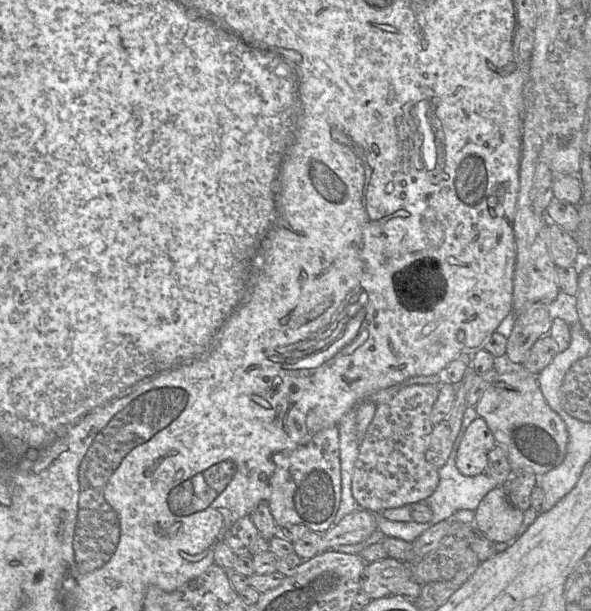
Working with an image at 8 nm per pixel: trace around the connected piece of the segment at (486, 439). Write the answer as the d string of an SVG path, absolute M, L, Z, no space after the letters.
M477 417L466 429L456 454L456 467L465 476L486 472L489 452L496 441L485 420Z

